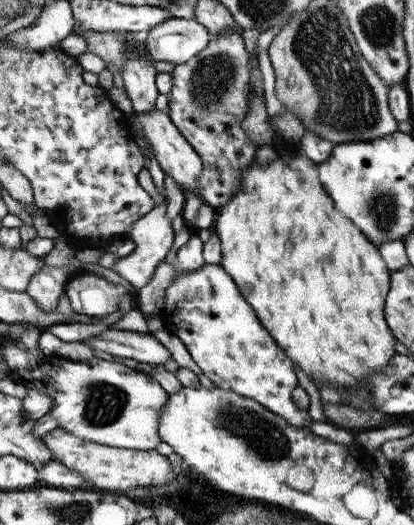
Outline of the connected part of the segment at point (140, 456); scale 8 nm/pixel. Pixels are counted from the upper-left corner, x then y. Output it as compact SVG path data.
M61 426L48 432L42 439L55 454L57 461L82 473L86 482L93 484L100 491L124 493L139 486L169 486L171 483L174 484L172 488L180 487L175 484L175 481L181 481L181 475L179 477L175 475L168 457L156 449L131 450L98 444L74 436L72 432Z

